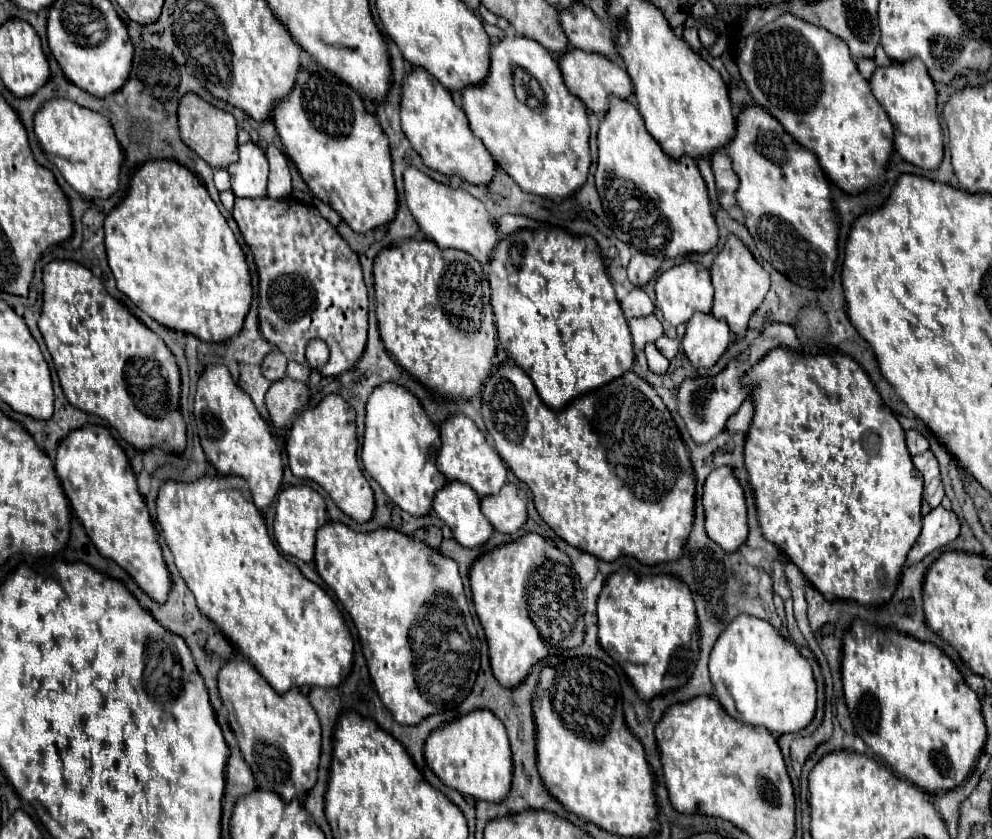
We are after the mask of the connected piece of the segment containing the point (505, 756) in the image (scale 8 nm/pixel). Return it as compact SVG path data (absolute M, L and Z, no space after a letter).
M488 710L460 716L452 724L430 734L424 746L426 764L450 788L472 800L504 800L512 784L512 752L504 724Z

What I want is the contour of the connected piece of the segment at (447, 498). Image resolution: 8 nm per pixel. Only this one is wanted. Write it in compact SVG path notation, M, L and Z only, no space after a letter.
M448 482L434 498L434 512L464 548L478 548L492 538L492 524L480 510L480 498L468 484Z

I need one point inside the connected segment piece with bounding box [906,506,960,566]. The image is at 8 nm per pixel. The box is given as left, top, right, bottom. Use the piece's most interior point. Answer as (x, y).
(940, 526)

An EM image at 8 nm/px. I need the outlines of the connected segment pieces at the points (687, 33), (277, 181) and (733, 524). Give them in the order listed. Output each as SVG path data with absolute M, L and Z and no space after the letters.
M686 28L686 30L682 32L682 40L684 40L686 44L690 44L694 52L700 52L700 50L702 50L702 44L700 44L700 40L698 40L696 28Z
M268 144L266 154L269 162L267 196L273 199L288 198L292 194L290 170L286 156L272 144Z
M716 468L708 474L704 484L704 510L706 510L706 532L708 536L720 544L728 552L736 552L748 536L746 524L746 502L744 492L738 480L732 474L732 468Z

